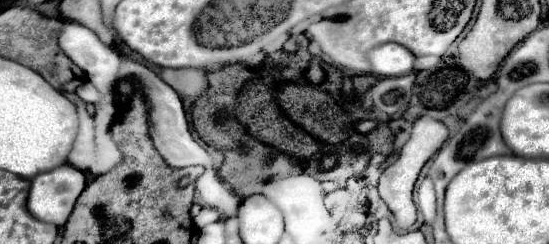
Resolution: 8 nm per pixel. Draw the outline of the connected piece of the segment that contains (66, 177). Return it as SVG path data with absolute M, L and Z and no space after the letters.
M62 165L32 179L28 211L38 219L64 227L78 195L86 187L86 175L72 165Z

